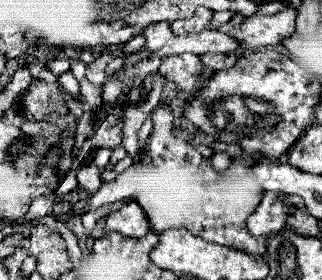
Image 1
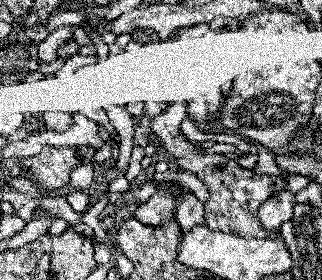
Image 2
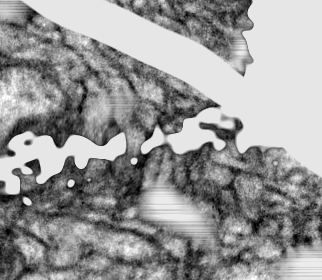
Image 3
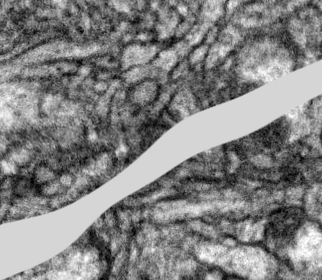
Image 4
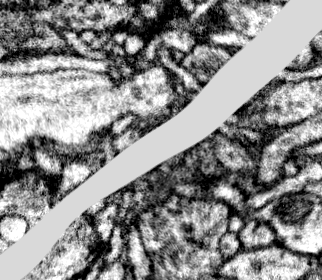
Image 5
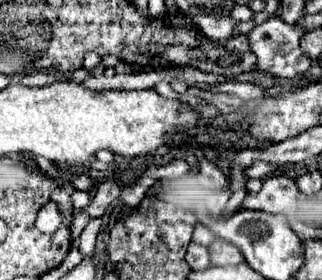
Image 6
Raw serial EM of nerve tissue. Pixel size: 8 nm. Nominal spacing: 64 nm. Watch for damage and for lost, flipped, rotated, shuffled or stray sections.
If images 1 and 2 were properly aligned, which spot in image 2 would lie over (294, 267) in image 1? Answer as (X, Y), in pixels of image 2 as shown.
(315, 253)

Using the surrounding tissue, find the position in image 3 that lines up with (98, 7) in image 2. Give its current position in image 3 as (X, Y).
(222, 33)

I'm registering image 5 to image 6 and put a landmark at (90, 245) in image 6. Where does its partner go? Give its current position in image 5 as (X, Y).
(120, 236)

